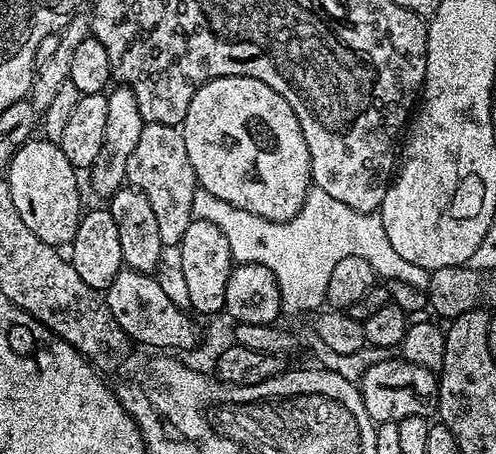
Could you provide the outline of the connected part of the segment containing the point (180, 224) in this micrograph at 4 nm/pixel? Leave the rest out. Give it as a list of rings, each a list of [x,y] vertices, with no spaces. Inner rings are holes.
[[[145,123],[136,148],[132,148],[132,156],[128,156],[126,181],[144,192],[144,196],[148,196],[152,203],[152,213],[160,224],[162,245],[179,245],[184,232],[188,232],[188,224],[195,219],[192,200],[200,188],[192,172],[192,160],[188,160],[188,148],[184,144],[181,129],[168,124]]]

